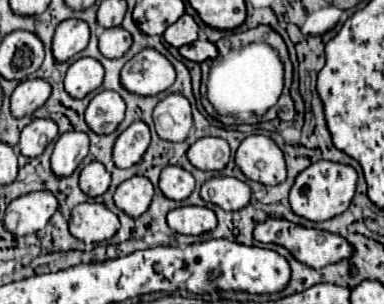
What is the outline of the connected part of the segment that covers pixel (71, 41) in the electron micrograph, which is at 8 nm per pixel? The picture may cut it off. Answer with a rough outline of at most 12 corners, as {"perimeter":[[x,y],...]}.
{"perimeter":[[65,19],[53,37],[53,55],[67,61],[89,43],[89,25]]}

